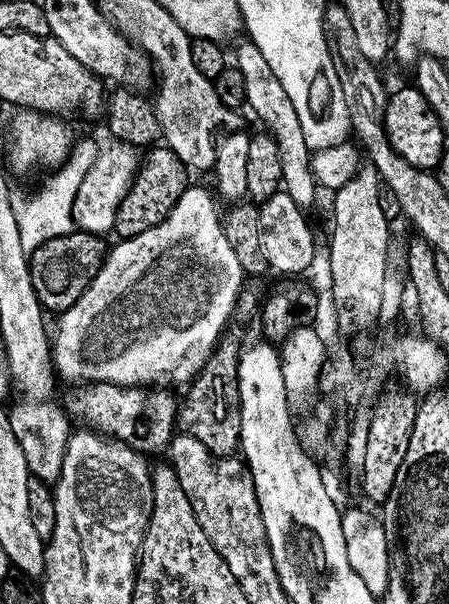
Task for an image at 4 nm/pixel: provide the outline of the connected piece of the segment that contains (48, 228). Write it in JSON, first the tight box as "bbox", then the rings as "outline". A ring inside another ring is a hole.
{"bbox":[16,140,98,254],"outline":[[[84,140],[75,145],[68,159],[51,173],[52,176],[36,193],[32,200],[19,201],[16,208],[16,217],[18,218],[18,234],[25,252],[31,254],[42,242],[50,238],[65,236],[67,232],[73,231],[74,221],[72,218],[72,207],[74,198],[78,194],[78,186],[82,186],[82,178],[90,170],[90,166],[96,161],[98,145],[92,140]]]}

